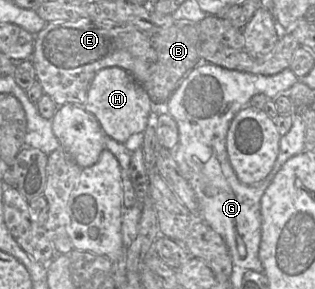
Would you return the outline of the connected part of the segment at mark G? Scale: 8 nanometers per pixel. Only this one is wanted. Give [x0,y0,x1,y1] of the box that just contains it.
[164,62,298,273]

